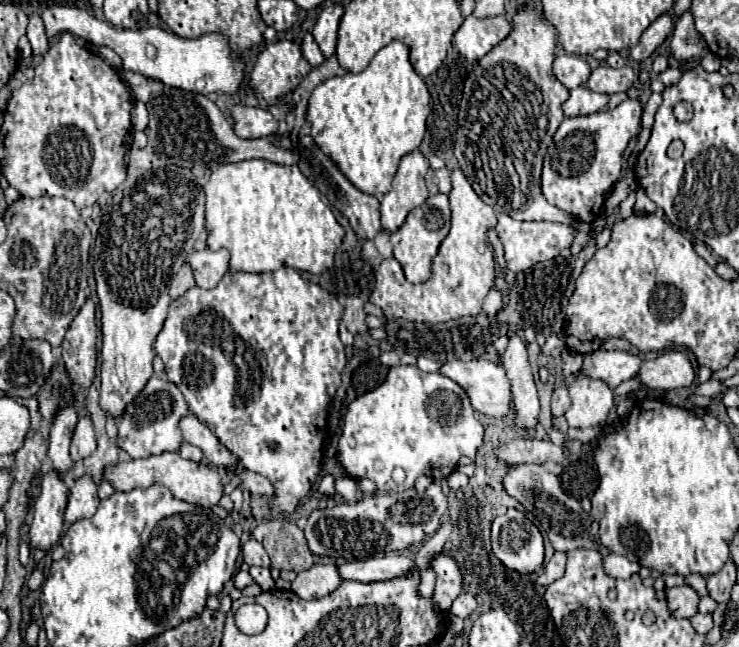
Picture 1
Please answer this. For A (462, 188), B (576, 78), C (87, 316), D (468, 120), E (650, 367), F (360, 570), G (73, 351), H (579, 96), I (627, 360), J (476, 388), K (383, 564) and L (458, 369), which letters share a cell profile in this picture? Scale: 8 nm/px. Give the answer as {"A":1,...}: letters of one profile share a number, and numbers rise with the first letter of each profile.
{"A":1,"B":2,"C":3,"D":4,"E":5,"F":6,"G":3,"H":7,"I":8,"J":9,"K":6,"L":9}

